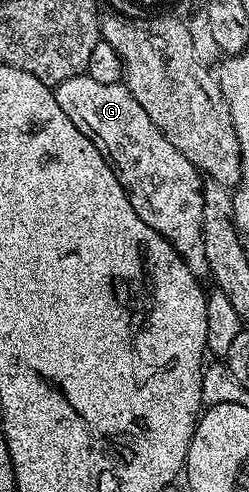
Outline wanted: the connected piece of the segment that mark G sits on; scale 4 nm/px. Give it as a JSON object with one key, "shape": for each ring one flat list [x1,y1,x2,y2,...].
{"shape":[[87,73,62,80,54,87,58,108,66,112,70,124,98,148,102,160,114,172,118,184,126,192,134,212,161,234,182,256,182,260,197,276,209,273,206,248,202,240,202,204,205,179,194,163,186,160,166,136,146,116,142,104,134,100,127,86,120,82,98,84]]}

